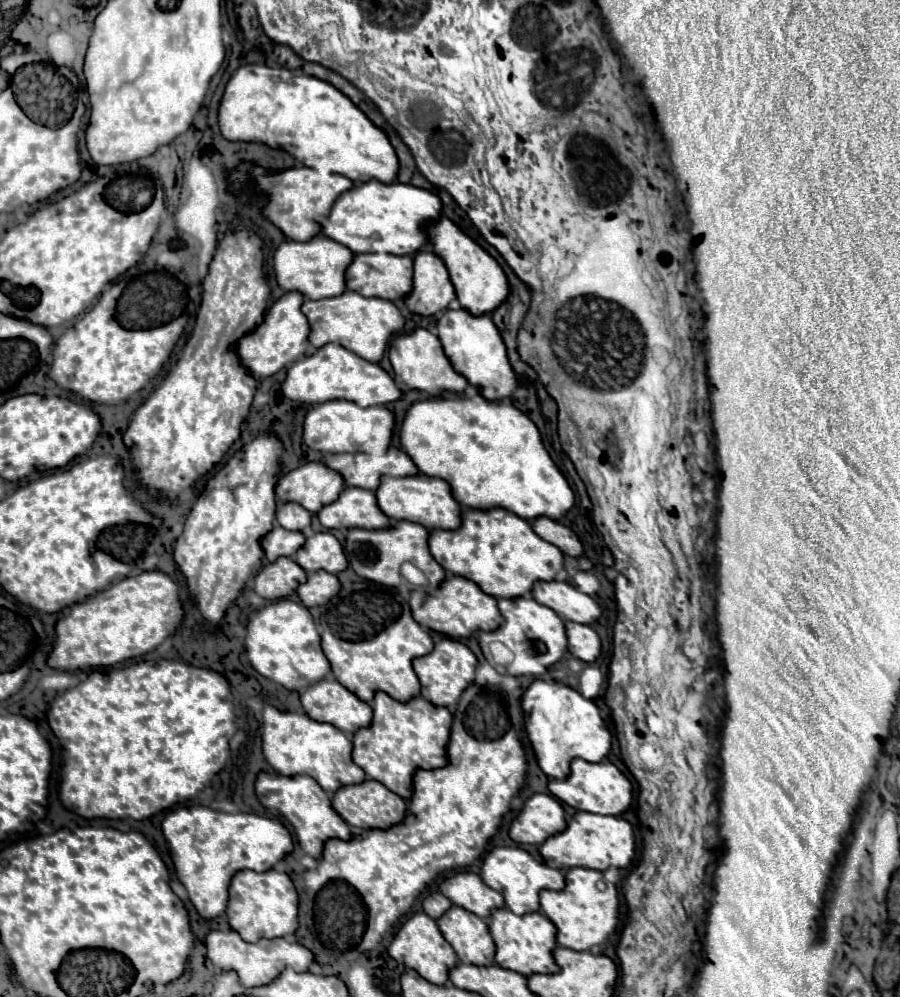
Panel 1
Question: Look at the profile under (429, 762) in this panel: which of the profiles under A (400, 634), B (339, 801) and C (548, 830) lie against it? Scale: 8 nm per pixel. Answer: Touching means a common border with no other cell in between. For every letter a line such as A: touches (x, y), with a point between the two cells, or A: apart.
A: touches (392, 697)
B: touches (388, 788)
C: apart

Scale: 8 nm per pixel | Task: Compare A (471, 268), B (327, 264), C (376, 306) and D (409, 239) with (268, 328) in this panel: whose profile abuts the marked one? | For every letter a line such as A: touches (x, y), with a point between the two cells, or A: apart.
A: apart
B: touches (298, 292)
C: touches (308, 322)
D: apart

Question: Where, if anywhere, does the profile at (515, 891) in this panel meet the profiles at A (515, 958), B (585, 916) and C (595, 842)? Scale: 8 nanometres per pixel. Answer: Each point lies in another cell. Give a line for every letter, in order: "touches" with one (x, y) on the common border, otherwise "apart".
A: touches (520, 914)
B: touches (552, 890)
C: touches (550, 865)

